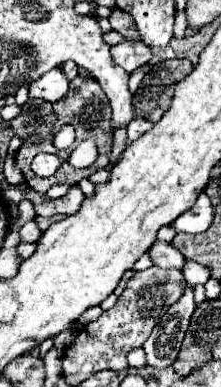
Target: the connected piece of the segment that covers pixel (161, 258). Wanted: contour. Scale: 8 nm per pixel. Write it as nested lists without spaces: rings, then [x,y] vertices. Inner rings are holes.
[[[155,243],[151,247],[151,257],[155,261],[157,267],[161,269],[183,269],[185,265],[185,255],[179,253],[179,249],[175,249],[173,245],[163,245],[163,243]]]

